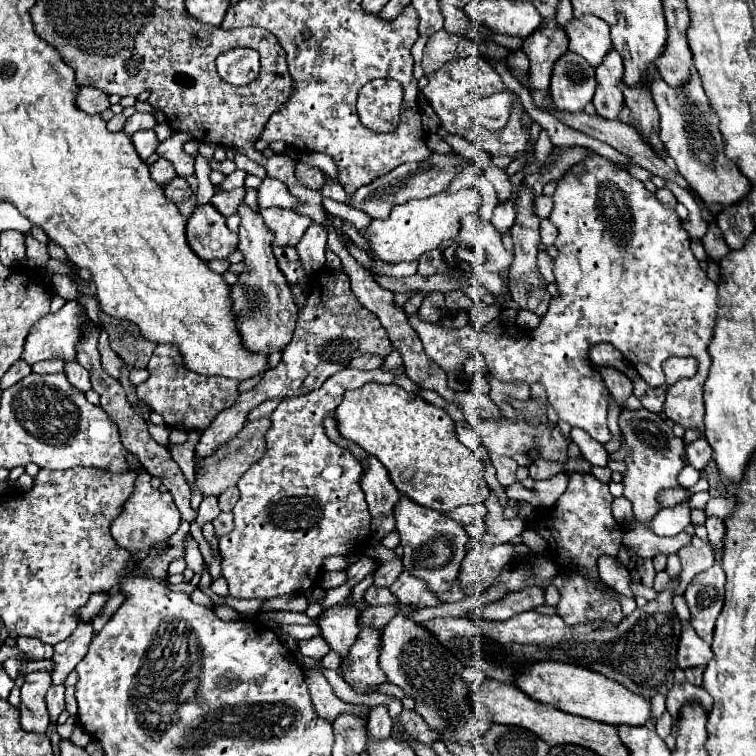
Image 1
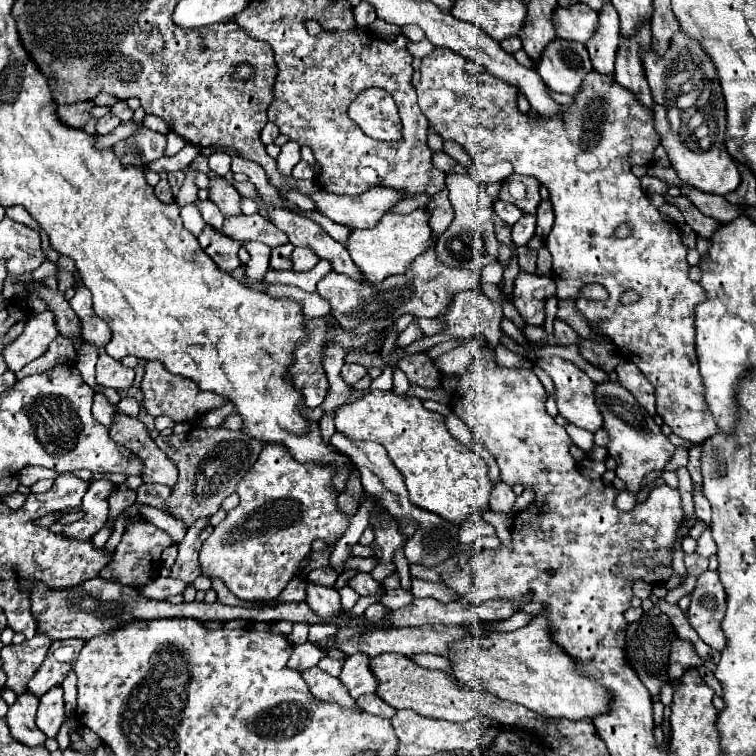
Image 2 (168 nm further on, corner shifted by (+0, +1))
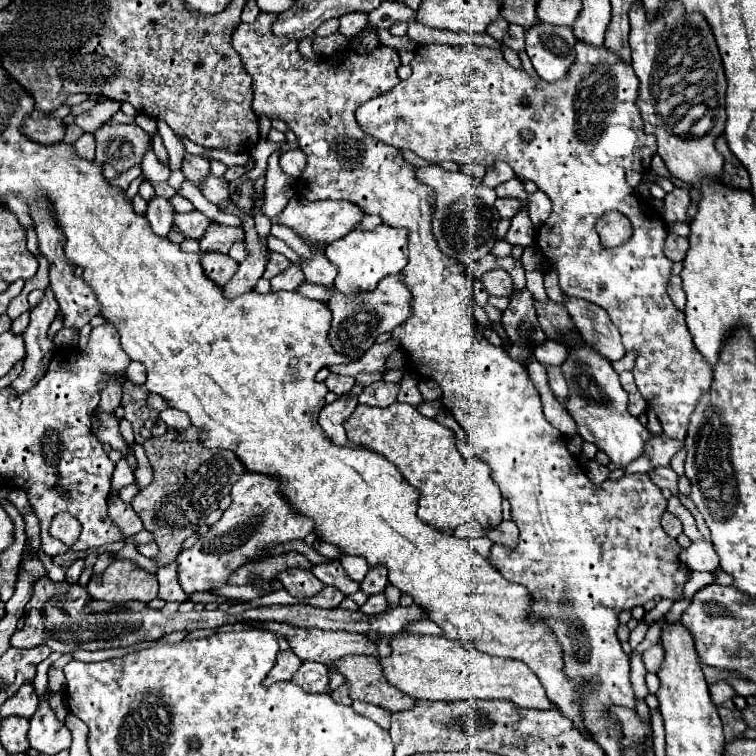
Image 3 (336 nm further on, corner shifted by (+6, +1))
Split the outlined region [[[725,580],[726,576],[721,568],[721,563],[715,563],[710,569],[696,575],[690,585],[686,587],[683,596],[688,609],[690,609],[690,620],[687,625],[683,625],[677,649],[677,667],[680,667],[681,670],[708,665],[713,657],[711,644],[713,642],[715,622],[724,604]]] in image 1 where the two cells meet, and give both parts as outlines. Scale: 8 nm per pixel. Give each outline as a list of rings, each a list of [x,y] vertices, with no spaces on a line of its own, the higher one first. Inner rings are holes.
[[[715,563],[710,569],[696,575],[692,582],[690,582],[690,585],[686,587],[685,594],[683,594],[688,609],[690,609],[689,623],[694,628],[694,631],[696,631],[696,634],[708,645],[711,645],[713,642],[715,622],[724,604],[725,580],[726,576],[721,568],[721,563]]]
[[[690,623],[683,625],[677,649],[677,667],[681,670],[708,665],[713,657],[711,645],[706,644]]]

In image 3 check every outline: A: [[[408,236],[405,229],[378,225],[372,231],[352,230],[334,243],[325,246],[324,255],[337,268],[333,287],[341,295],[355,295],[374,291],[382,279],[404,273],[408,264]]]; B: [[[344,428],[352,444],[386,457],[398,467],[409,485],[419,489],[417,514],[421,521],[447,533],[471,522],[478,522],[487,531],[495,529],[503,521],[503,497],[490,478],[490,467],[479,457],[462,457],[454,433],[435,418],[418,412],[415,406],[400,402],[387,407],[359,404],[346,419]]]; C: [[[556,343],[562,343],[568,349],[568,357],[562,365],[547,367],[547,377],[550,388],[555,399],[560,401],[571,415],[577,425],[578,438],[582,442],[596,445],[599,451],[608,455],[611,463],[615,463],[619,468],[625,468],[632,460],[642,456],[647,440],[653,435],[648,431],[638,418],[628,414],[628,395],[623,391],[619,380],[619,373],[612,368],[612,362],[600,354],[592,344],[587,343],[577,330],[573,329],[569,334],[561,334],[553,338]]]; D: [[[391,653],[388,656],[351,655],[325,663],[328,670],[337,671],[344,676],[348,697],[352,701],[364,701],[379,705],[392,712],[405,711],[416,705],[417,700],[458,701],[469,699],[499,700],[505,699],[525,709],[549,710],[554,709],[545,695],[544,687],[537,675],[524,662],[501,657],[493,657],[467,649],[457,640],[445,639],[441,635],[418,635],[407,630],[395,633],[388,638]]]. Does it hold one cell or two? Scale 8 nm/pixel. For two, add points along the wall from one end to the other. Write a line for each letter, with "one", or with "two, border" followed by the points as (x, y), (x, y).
A: one
B: one
C: two, border (559, 366), (567, 387), (564, 405)
D: two, border (378, 656), (377, 660), (381, 666), (382, 676), (390, 684), (416, 700)

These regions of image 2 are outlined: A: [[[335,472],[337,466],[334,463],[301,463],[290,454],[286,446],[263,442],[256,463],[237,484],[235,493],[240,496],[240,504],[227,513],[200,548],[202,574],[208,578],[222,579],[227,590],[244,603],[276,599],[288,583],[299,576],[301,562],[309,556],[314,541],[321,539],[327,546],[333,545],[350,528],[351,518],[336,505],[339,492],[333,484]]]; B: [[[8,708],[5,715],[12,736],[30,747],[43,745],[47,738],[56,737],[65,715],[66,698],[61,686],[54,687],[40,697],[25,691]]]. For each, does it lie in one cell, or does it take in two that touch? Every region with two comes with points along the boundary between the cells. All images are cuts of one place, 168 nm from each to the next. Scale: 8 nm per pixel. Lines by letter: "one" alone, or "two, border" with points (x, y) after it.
A: one
B: two, border (39, 697), (34, 721), (47, 737)

